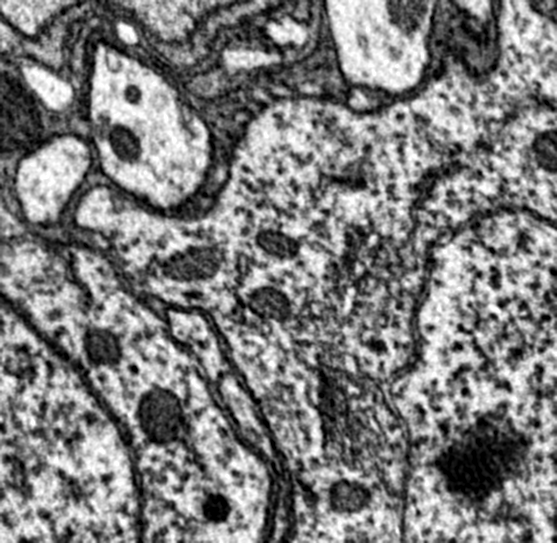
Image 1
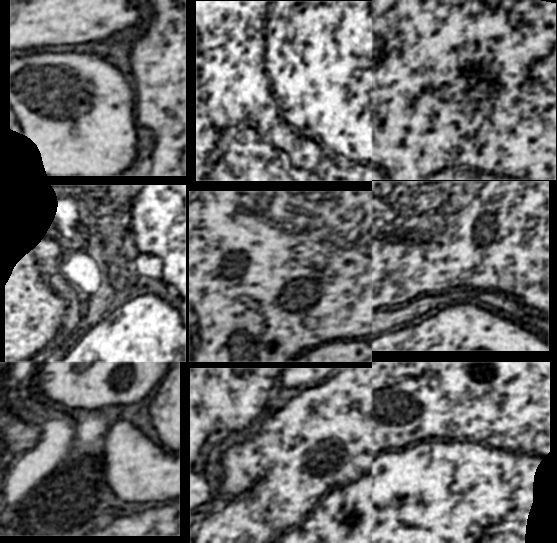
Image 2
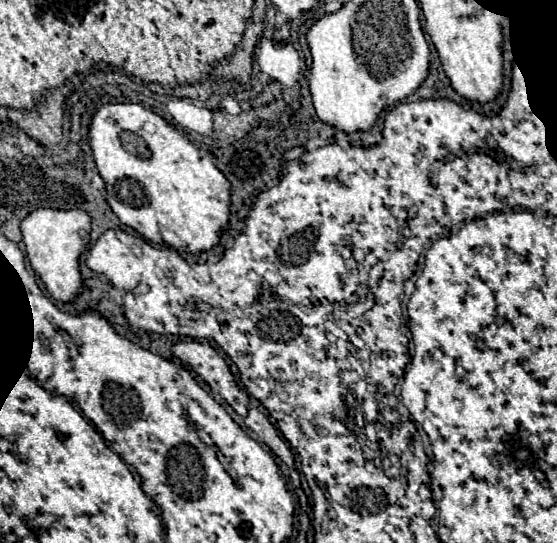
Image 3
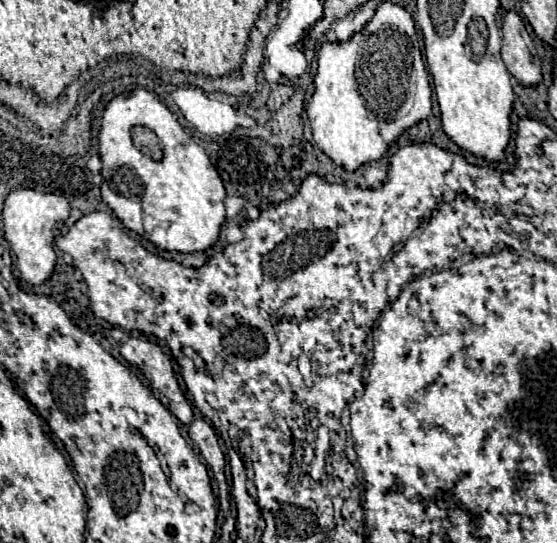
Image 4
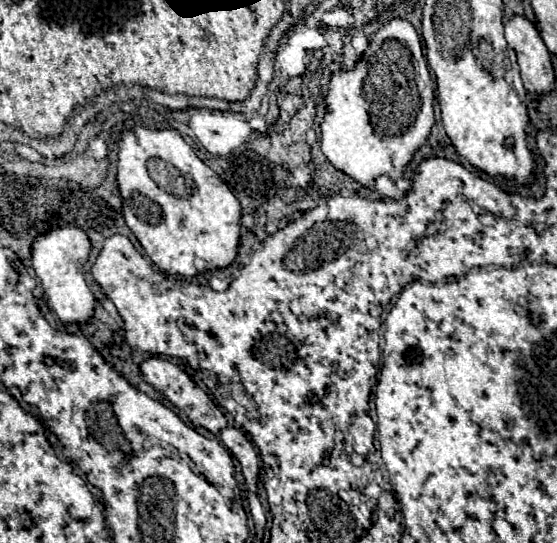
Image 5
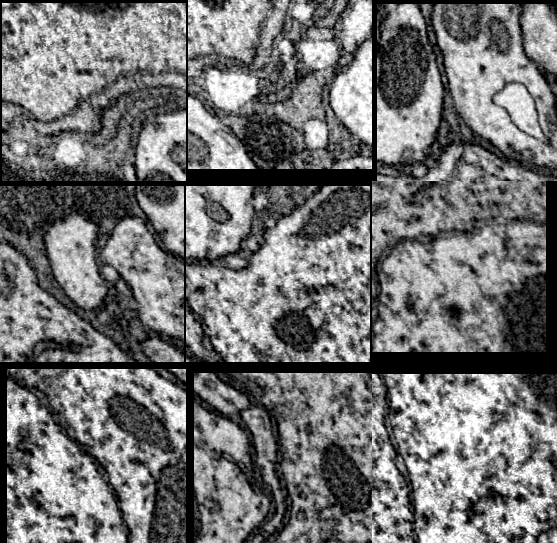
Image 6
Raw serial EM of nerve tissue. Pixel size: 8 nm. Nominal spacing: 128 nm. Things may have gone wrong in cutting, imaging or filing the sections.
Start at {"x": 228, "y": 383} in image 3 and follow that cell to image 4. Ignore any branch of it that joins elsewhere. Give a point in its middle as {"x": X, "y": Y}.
{"x": 156, "y": 367}

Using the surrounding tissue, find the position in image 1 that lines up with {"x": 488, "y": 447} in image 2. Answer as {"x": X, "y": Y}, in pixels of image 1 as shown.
{"x": 134, "y": 536}

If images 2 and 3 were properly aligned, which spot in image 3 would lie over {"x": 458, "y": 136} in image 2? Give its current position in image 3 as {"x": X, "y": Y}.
{"x": 464, "y": 442}

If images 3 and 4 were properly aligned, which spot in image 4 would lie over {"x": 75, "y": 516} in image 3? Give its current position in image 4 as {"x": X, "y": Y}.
{"x": 11, "y": 487}

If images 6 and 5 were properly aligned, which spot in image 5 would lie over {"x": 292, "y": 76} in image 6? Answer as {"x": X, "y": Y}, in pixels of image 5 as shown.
{"x": 284, "y": 125}

